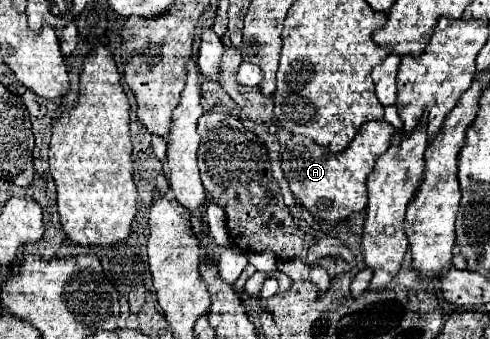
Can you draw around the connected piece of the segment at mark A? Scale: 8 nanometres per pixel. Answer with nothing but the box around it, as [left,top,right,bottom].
[280,121,396,223]

